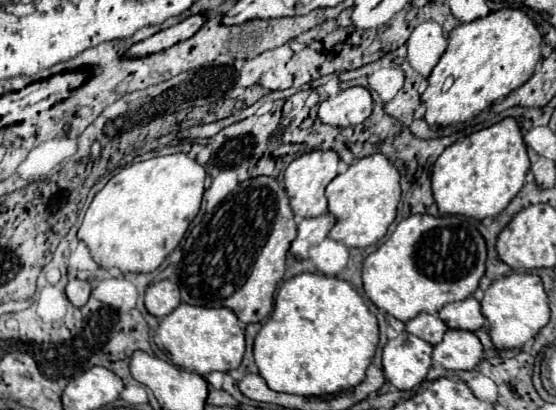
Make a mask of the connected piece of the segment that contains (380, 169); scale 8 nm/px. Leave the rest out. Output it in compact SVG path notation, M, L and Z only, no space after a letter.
M374 153L354 161L346 173L338 175L326 187L326 197L328 209L336 217L336 225L328 237L344 243L346 247L368 247L386 235L396 217L400 201L400 173L382 153Z

